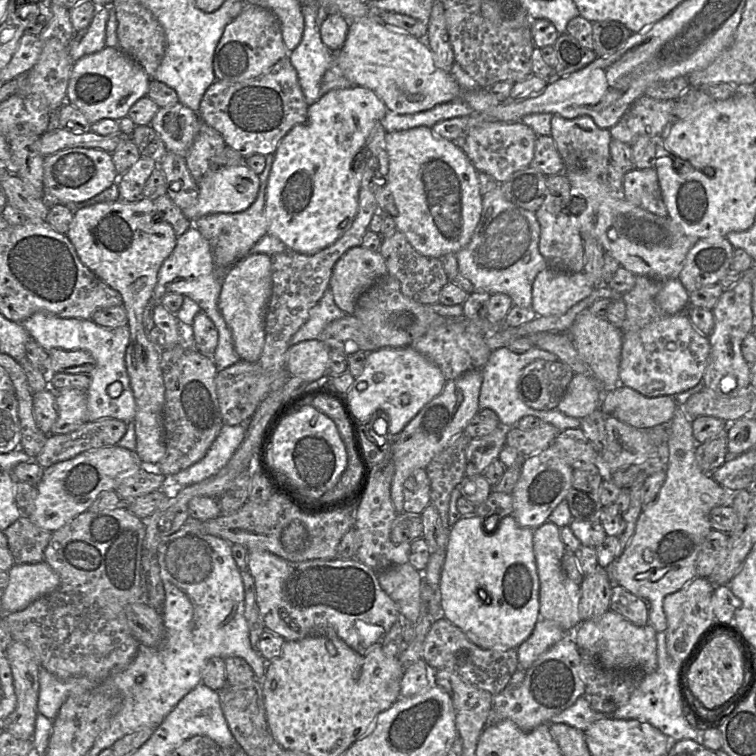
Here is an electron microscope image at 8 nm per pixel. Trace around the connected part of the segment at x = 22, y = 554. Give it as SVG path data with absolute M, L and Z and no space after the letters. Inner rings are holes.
M22 515L4 532L15 564L36 564L44 561L44 552L52 532L35 525Z

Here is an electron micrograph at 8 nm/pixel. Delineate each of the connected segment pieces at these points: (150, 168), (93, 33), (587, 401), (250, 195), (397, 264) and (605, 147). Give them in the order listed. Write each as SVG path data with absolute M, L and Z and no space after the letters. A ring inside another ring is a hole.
M141 156L134 165L119 176L120 199L127 202L140 200L143 197L143 187L157 166L158 163L153 159Z
M98 7L91 24L75 49L70 51L73 62L81 57L101 51L106 46L106 27L109 18L108 7Z
M574 374L557 409L563 414L581 419L600 409L603 390L592 376Z
M245 162L235 166L213 167L207 174L211 174L212 184L201 182L196 203L182 210L190 221L214 213L242 212L256 200L260 188L259 175Z
M398 230L382 239L379 252L385 260L388 274L399 281L403 295L423 305L439 302L440 291L449 282L449 278L438 258L419 254Z
M553 115L551 119L551 137L565 164L565 169L584 171L601 177L611 162L610 143L612 136L609 129L602 129L586 115L566 119Z

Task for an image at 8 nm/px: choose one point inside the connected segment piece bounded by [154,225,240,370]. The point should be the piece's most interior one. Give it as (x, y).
(189, 270)

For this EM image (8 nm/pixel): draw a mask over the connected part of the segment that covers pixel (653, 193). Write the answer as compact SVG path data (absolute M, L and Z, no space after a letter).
M633 168L624 175L623 197L633 205L666 217L656 168Z

